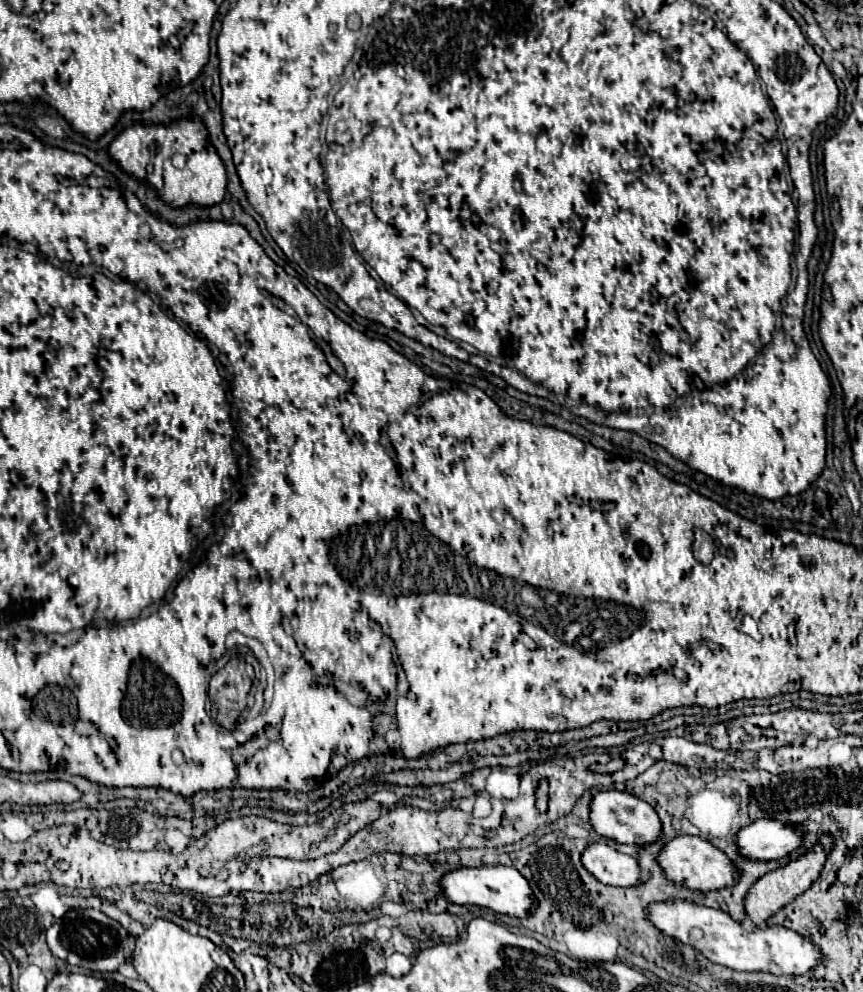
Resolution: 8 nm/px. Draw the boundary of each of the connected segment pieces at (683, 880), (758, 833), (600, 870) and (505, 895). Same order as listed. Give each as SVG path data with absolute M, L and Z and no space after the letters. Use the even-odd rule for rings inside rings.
M677 835L669 843L665 843L657 853L657 863L665 873L667 881L673 881L677 885L683 885L693 891L715 891L733 885L737 871L733 869L733 863L711 843L707 843L701 837L691 835Z
M761 819L737 831L737 851L753 861L777 861L801 845L801 829Z
M591 843L581 855L583 867L601 883L631 887L641 881L641 869L633 857L611 849L605 843Z
M481 865L481 867L459 867L455 871L447 871L439 879L441 893L449 903L457 905L477 905L493 909L495 913L511 915L511 917L525 917L533 903L533 891L521 873L513 867L505 865Z

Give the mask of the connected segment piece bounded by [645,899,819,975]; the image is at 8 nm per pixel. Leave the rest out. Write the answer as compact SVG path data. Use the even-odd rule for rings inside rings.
M683 899L653 901L645 907L645 913L647 919L665 935L681 941L683 945L697 949L711 963L735 971L767 971L775 975L801 975L813 969L819 961L817 947L785 927L763 927L763 929L749 931L723 911L689 903Z

